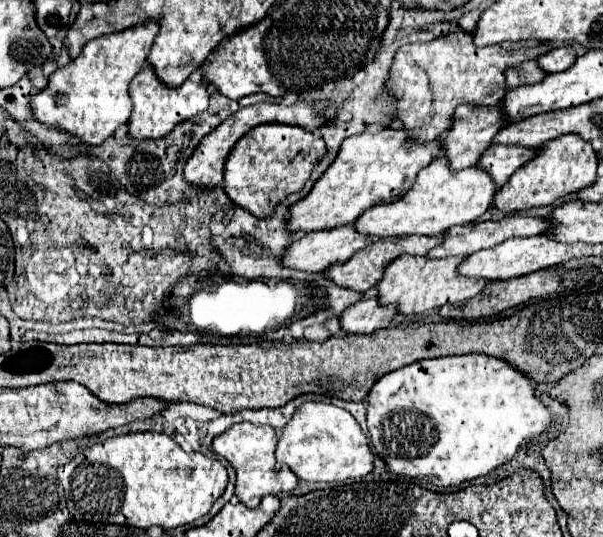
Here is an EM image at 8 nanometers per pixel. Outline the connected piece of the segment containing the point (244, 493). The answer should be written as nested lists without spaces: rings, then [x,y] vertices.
[[[247,421],[229,427],[225,433],[221,433],[221,437],[213,439],[213,445],[211,445],[213,453],[225,457],[235,469],[237,473],[235,495],[249,509],[255,509],[261,503],[261,497],[265,495],[291,493],[297,487],[297,477],[293,477],[291,469],[281,467],[279,471],[275,471],[275,445],[277,445],[277,433],[273,427],[267,427],[267,425],[257,427]]]

